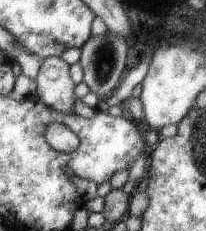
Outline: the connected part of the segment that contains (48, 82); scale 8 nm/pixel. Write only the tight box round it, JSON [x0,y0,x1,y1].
[36,57,74,113]

